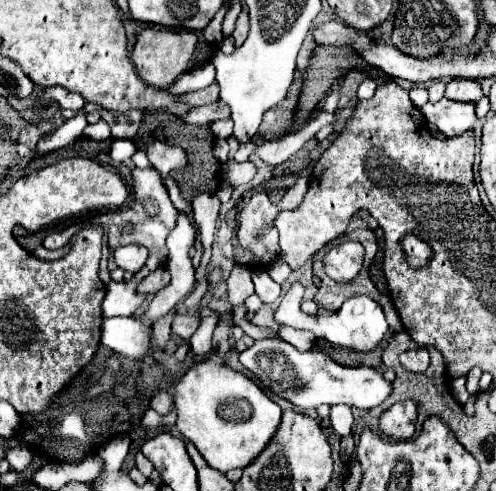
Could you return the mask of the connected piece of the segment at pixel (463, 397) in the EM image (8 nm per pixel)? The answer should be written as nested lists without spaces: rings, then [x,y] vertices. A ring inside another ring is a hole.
[[[460,376],[460,378],[456,378],[454,382],[452,382],[452,386],[450,386],[450,390],[452,390],[452,396],[460,402],[460,404],[464,404],[466,400],[468,400],[468,390],[466,390],[466,378],[464,376]]]

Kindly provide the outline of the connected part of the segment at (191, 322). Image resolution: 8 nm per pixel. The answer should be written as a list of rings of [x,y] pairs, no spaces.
[[[178,312],[172,316],[172,332],[184,340],[190,340],[198,324],[200,324],[198,316],[180,316]]]

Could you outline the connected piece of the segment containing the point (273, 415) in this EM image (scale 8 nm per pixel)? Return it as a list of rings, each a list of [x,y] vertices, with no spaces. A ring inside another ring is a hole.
[[[202,362],[188,370],[176,384],[174,406],[178,412],[176,430],[188,438],[202,458],[218,472],[244,470],[256,460],[274,438],[282,410],[250,378],[224,364]]]

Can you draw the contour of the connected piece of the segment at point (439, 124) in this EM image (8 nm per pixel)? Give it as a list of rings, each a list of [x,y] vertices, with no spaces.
[[[442,98],[440,102],[424,104],[420,110],[430,124],[434,124],[446,138],[460,136],[476,124],[476,104],[462,104]]]

